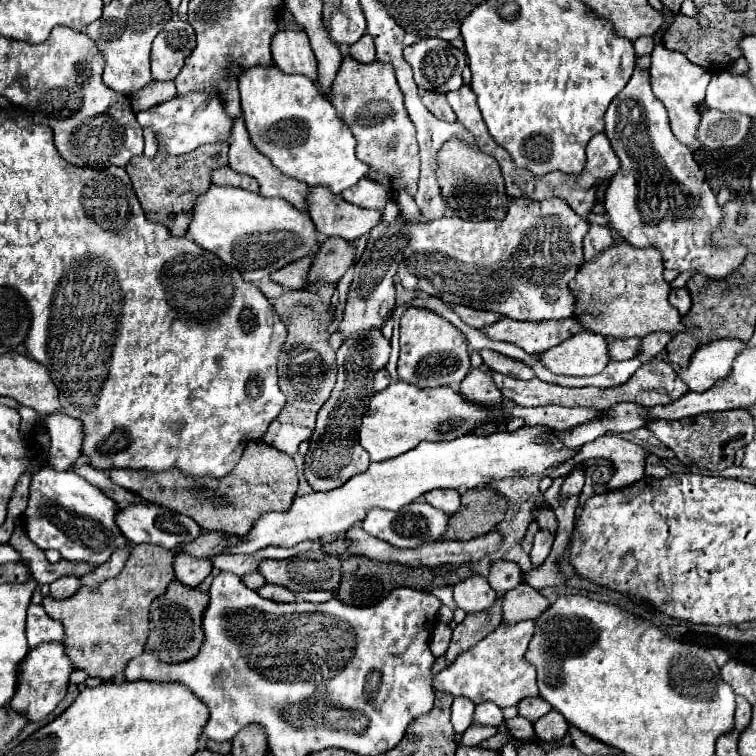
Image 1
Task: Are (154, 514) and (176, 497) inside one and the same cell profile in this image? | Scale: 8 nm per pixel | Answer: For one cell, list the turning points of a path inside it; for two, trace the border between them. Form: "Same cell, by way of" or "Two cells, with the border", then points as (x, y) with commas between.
Two cells, with the border (150, 502), (191, 517), (193, 520), (196, 520), (196, 523), (200, 524), (204, 531)

